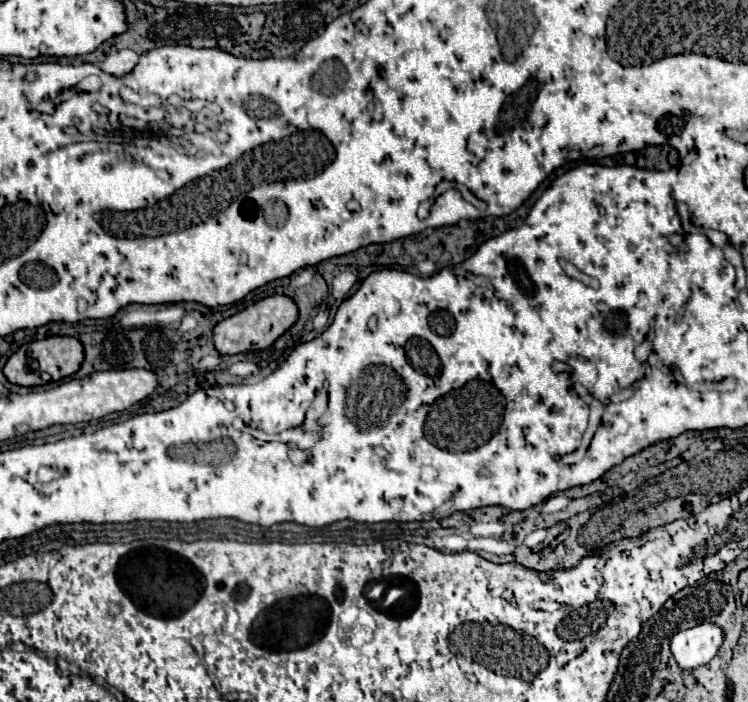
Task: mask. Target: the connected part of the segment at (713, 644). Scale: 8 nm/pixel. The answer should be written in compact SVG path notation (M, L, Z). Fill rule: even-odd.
M700 623L672 635L670 651L680 669L698 669L708 665L724 641L724 631L716 623Z

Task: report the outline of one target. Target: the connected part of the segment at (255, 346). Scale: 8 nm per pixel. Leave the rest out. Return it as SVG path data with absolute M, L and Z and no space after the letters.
M272 295L256 301L244 311L220 321L214 327L214 345L222 355L236 355L244 351L258 351L270 347L282 333L286 333L298 319L298 307L294 299L286 295Z

